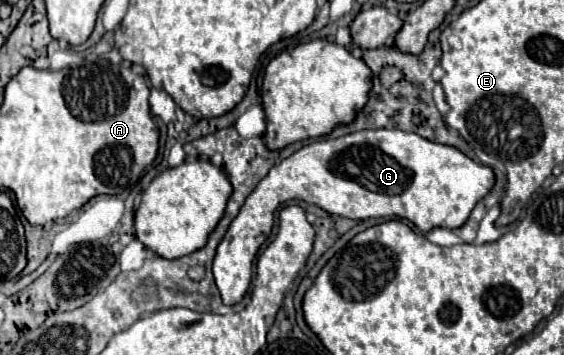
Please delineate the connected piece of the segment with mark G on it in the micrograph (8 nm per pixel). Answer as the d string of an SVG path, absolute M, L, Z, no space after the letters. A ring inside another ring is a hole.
M370 129L358 131L350 135L342 135L338 139L322 139L310 145L304 145L282 163L270 169L270 173L256 185L256 189L248 195L236 219L230 223L222 243L216 249L214 257L214 279L220 289L224 305L236 305L248 291L252 281L252 261L260 249L260 245L268 239L274 227L274 213L284 201L300 199L306 203L314 203L328 213L348 217L348 219L408 219L420 231L430 231L434 227L458 229L466 223L474 205L488 195L494 185L494 173L490 167L472 161L460 149L432 143L416 133L400 131L400 129Z

